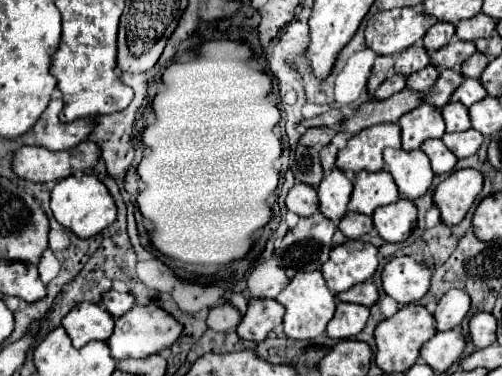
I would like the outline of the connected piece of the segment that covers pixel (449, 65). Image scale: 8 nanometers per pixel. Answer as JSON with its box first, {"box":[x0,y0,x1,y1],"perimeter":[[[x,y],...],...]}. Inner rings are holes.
{"box":[430,37,476,69],"perimeter":[[[456,37],[446,47],[434,51],[430,55],[430,61],[442,69],[458,69],[474,53],[476,53],[476,45],[472,41],[462,41]]]}

